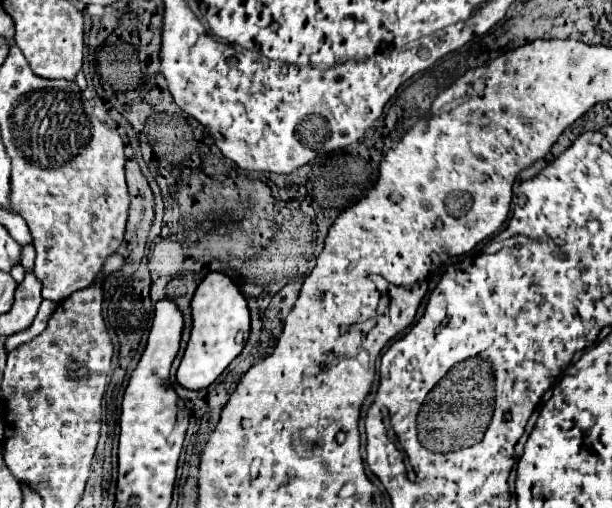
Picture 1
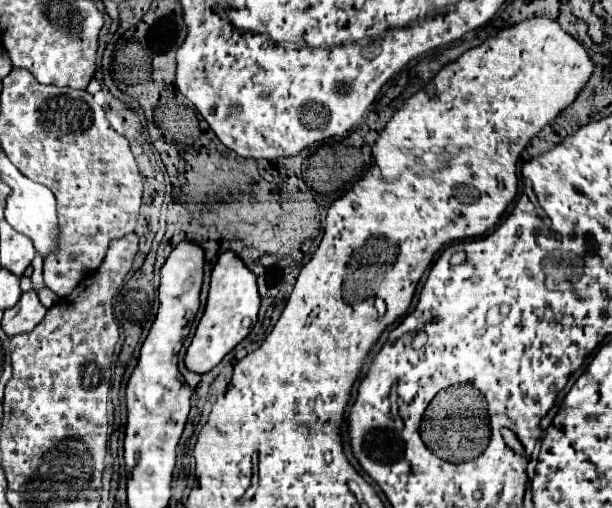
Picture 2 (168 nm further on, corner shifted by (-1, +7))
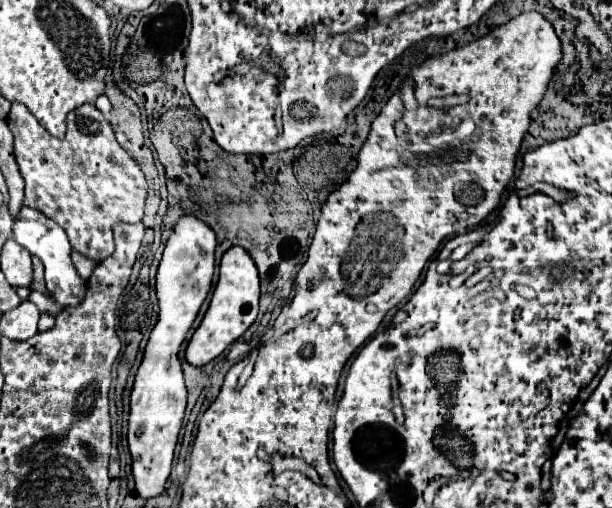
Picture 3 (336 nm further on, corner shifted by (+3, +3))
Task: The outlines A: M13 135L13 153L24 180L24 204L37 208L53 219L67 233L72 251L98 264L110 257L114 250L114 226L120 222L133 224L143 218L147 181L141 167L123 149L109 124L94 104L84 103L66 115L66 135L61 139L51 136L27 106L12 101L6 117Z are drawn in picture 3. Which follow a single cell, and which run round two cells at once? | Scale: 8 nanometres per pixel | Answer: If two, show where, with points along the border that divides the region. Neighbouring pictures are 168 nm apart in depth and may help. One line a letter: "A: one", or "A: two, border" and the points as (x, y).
A: one

